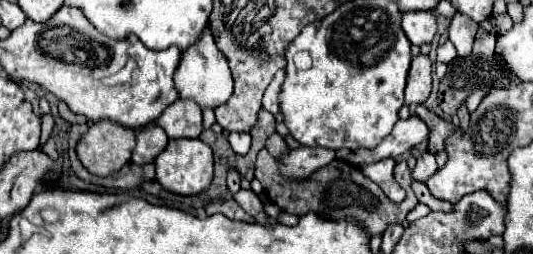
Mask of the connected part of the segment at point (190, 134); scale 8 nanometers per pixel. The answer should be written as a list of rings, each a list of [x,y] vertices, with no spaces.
[[[179,98],[153,124],[161,126],[169,138],[199,138],[203,130],[201,108],[193,100]]]

